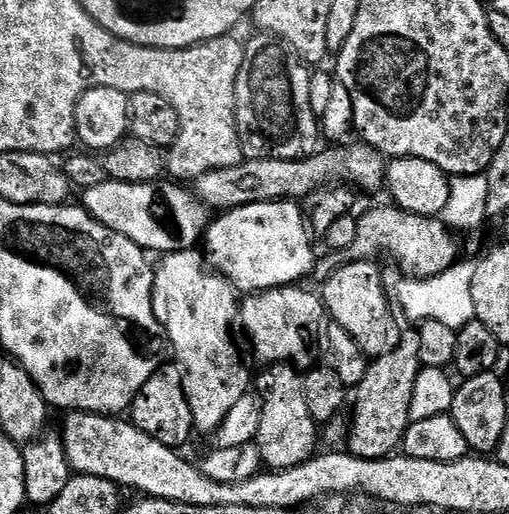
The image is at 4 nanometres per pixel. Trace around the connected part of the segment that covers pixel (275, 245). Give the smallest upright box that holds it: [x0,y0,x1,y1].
[203,200,315,294]

